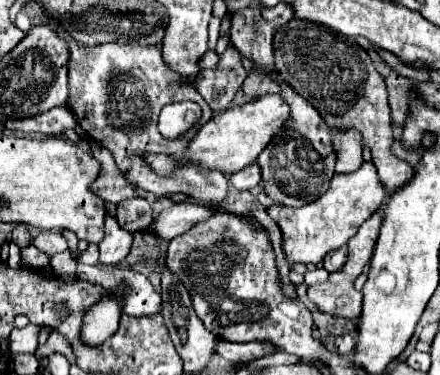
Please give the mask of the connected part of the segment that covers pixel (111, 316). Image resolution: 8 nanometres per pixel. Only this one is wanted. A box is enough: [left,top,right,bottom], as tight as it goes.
[80,285,128,347]

